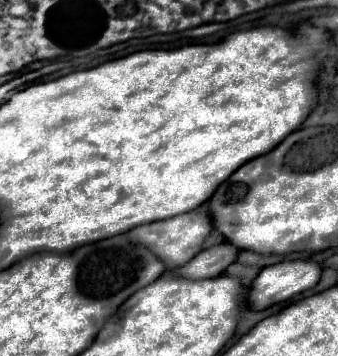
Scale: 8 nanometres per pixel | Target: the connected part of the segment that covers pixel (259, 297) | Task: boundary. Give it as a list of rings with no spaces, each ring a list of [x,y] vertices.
[[[310,259],[280,261],[264,267],[254,279],[250,291],[252,309],[266,309],[274,303],[288,301],[306,289],[312,289],[322,275],[322,267]]]

